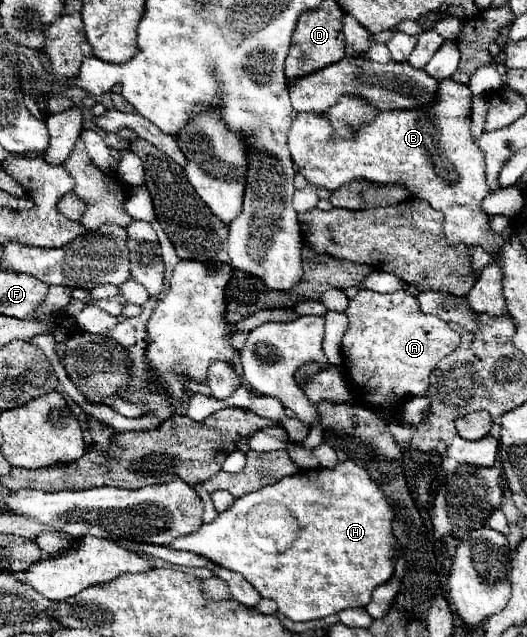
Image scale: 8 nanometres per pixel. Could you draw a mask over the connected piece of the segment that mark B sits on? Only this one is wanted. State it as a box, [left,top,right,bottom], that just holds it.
[288,78,500,254]

